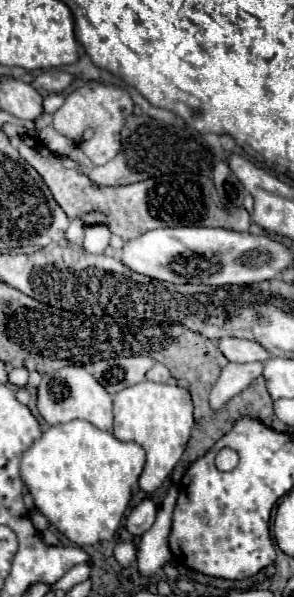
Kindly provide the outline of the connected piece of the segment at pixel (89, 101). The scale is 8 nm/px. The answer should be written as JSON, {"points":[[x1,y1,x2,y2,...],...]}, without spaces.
{"points":[[92,80,80,88,72,90,66,96,64,106,58,112,54,112,52,128,56,132,60,132,62,136,70,138,80,150,84,150,84,154,94,164,106,164,122,148,120,132,122,132,124,120,132,114,132,108,134,108,134,104,132,104,128,90,114,86,114,84,104,84,100,80]]}

